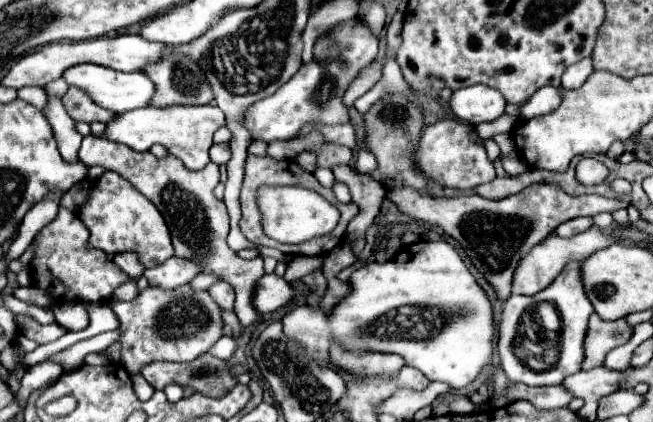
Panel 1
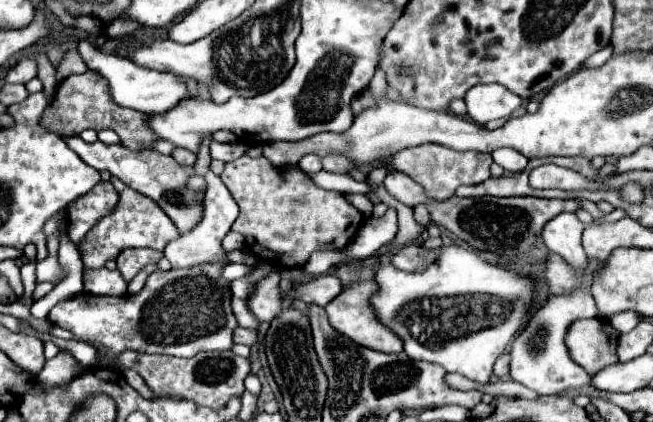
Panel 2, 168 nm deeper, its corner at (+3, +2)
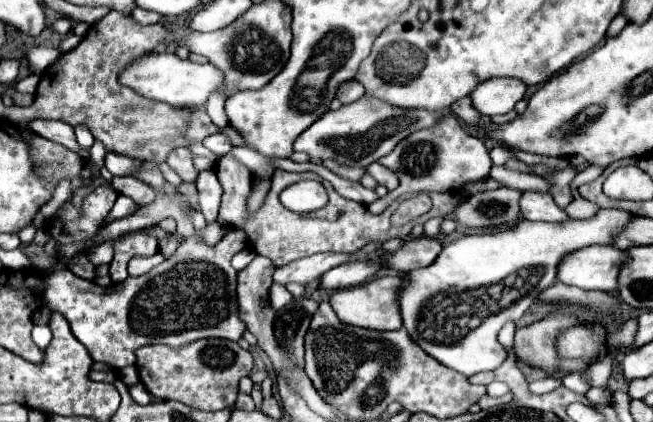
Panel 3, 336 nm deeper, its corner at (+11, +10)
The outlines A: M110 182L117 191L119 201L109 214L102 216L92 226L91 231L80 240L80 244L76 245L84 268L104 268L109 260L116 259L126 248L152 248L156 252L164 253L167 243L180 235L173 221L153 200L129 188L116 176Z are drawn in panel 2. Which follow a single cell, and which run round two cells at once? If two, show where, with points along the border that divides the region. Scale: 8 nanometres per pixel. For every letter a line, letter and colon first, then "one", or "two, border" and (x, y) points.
A: one

